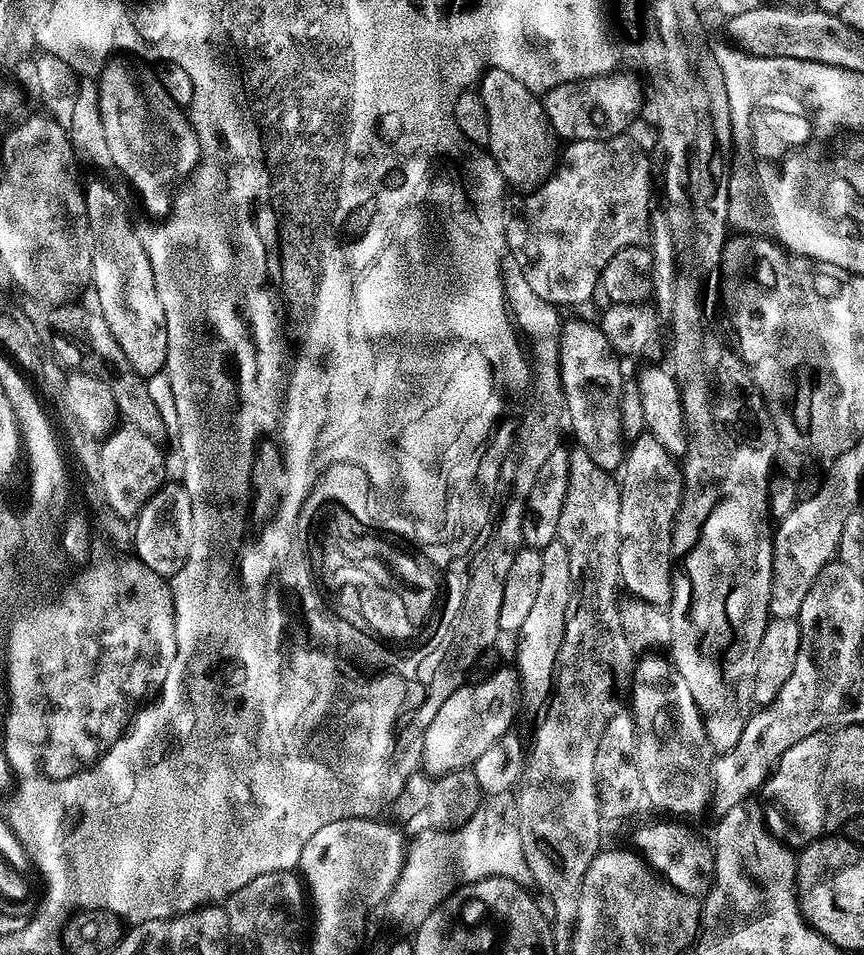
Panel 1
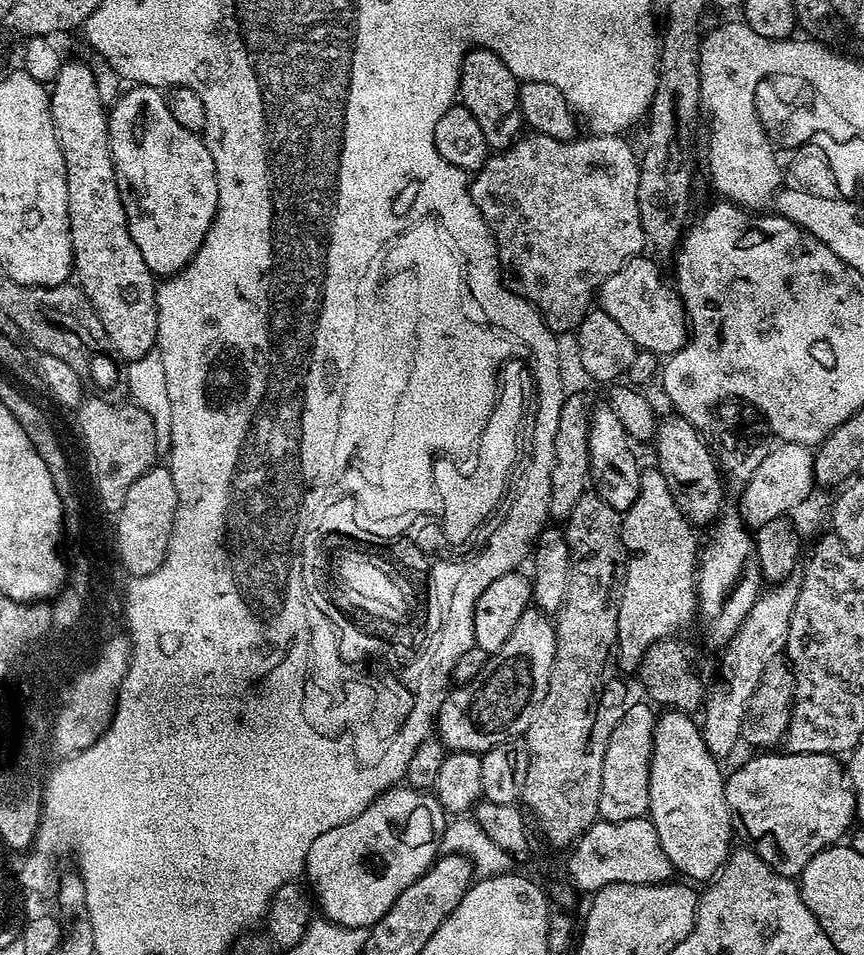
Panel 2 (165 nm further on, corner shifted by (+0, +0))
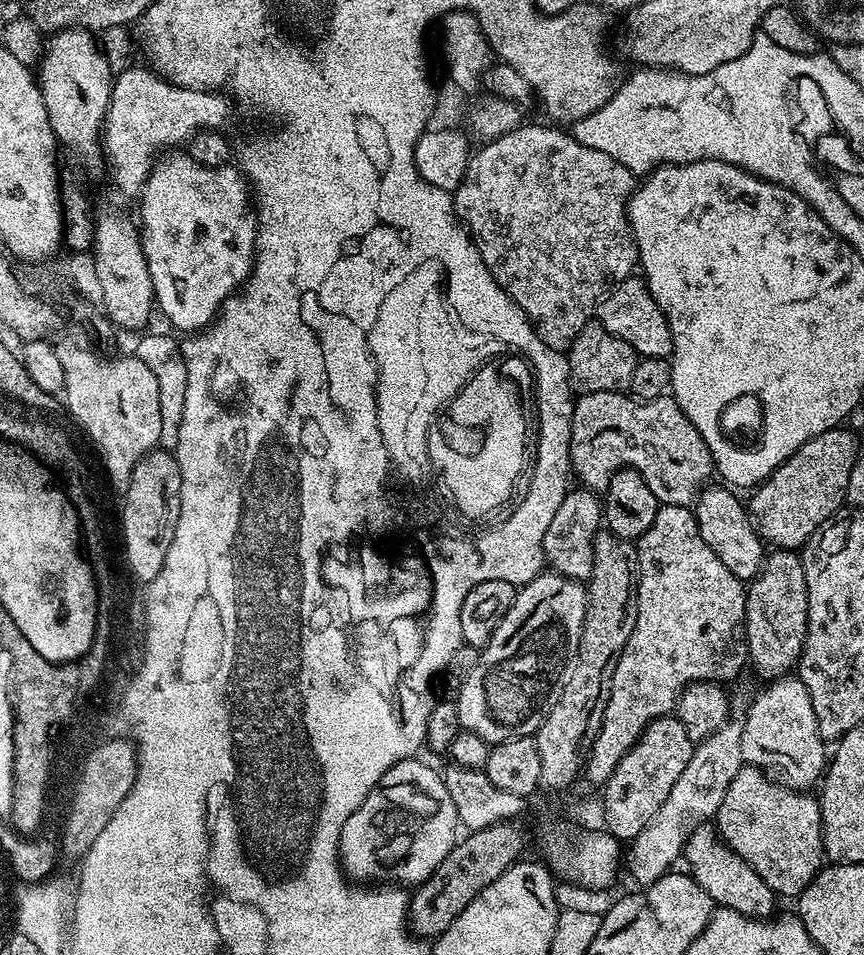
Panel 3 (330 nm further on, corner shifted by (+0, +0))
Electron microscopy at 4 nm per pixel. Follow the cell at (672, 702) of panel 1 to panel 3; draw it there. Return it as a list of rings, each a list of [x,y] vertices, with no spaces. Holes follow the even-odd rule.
[[[704,822],[691,829],[682,856],[685,861],[688,859],[687,871],[698,882],[698,886],[710,894],[713,905],[738,910],[743,916],[753,918],[768,918],[777,911],[776,893],[766,886],[766,882],[762,882],[762,878],[741,856],[728,848],[711,823]]]

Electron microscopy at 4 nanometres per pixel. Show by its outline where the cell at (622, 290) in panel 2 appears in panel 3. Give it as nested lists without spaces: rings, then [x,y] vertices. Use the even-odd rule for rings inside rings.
[[[639,275],[627,276],[608,295],[601,296],[594,316],[602,327],[610,330],[610,334],[622,338],[622,342],[631,346],[637,357],[653,356],[660,359],[671,357],[672,335],[668,319],[662,314],[658,302],[654,302],[647,284]]]

